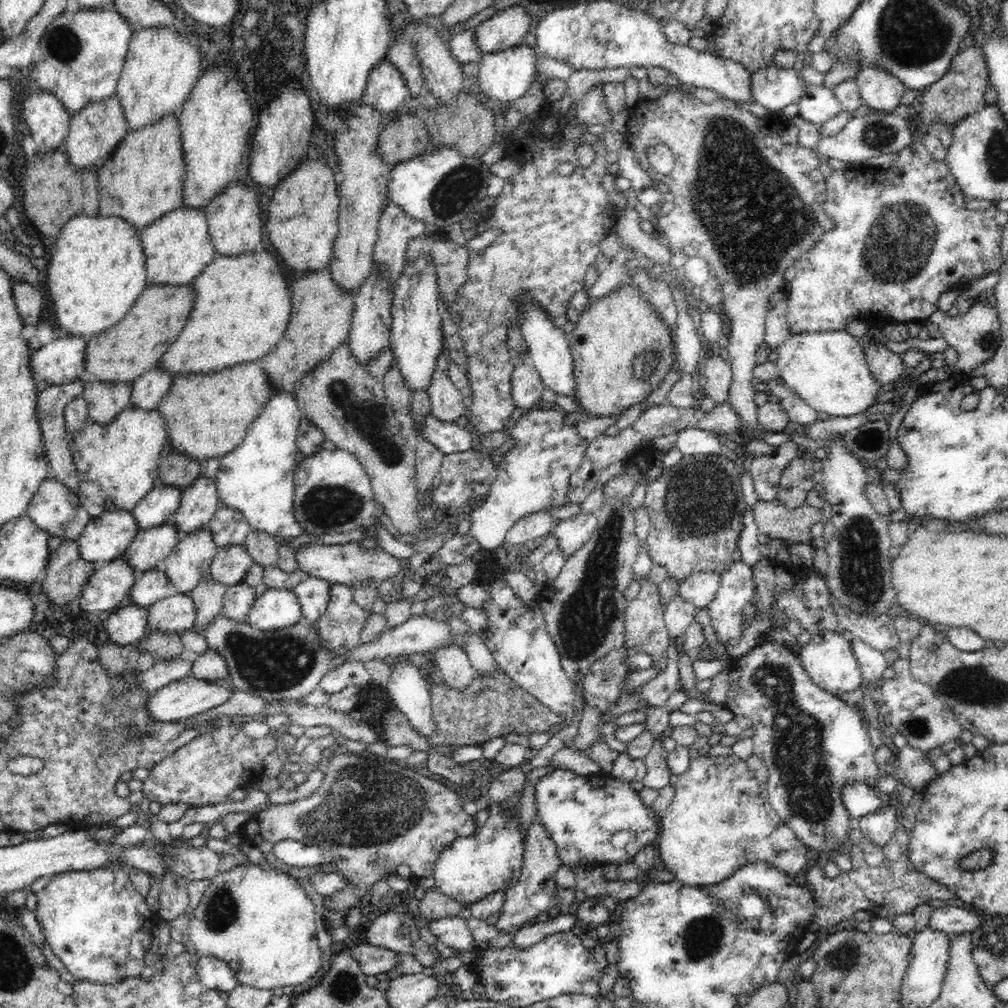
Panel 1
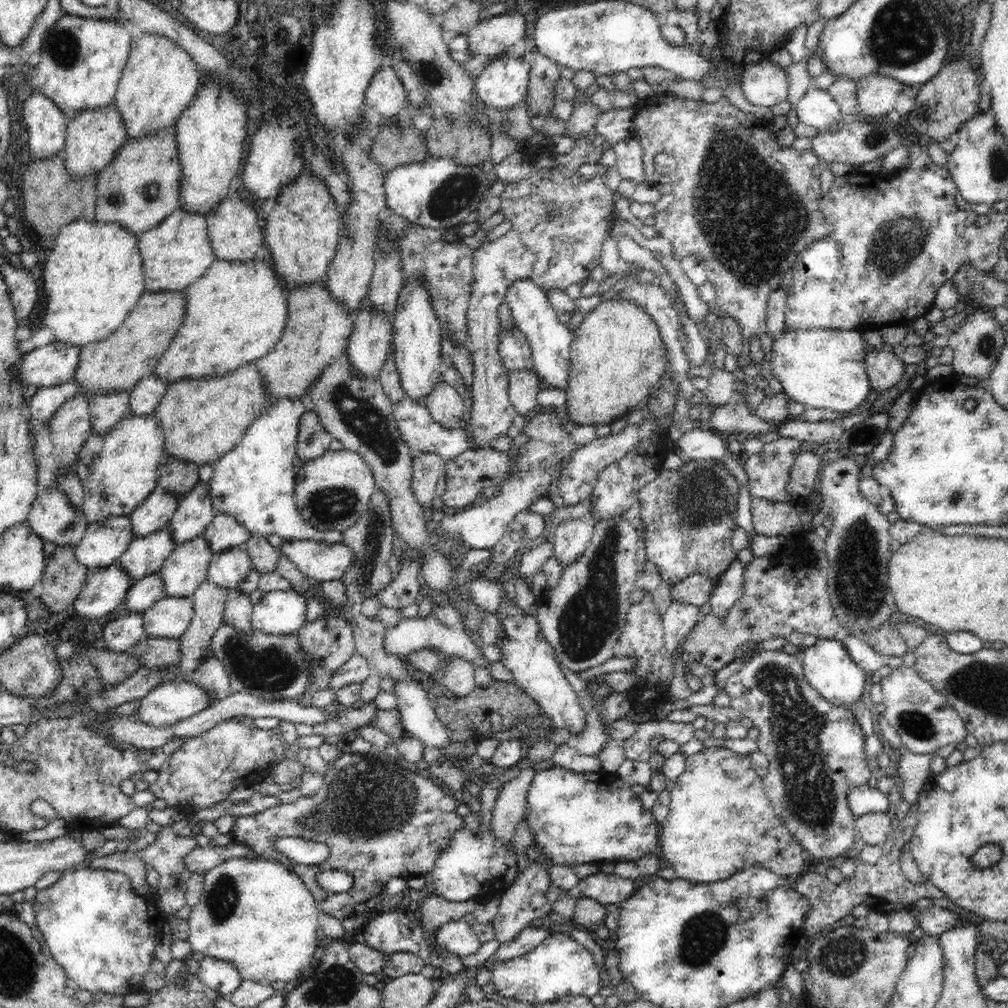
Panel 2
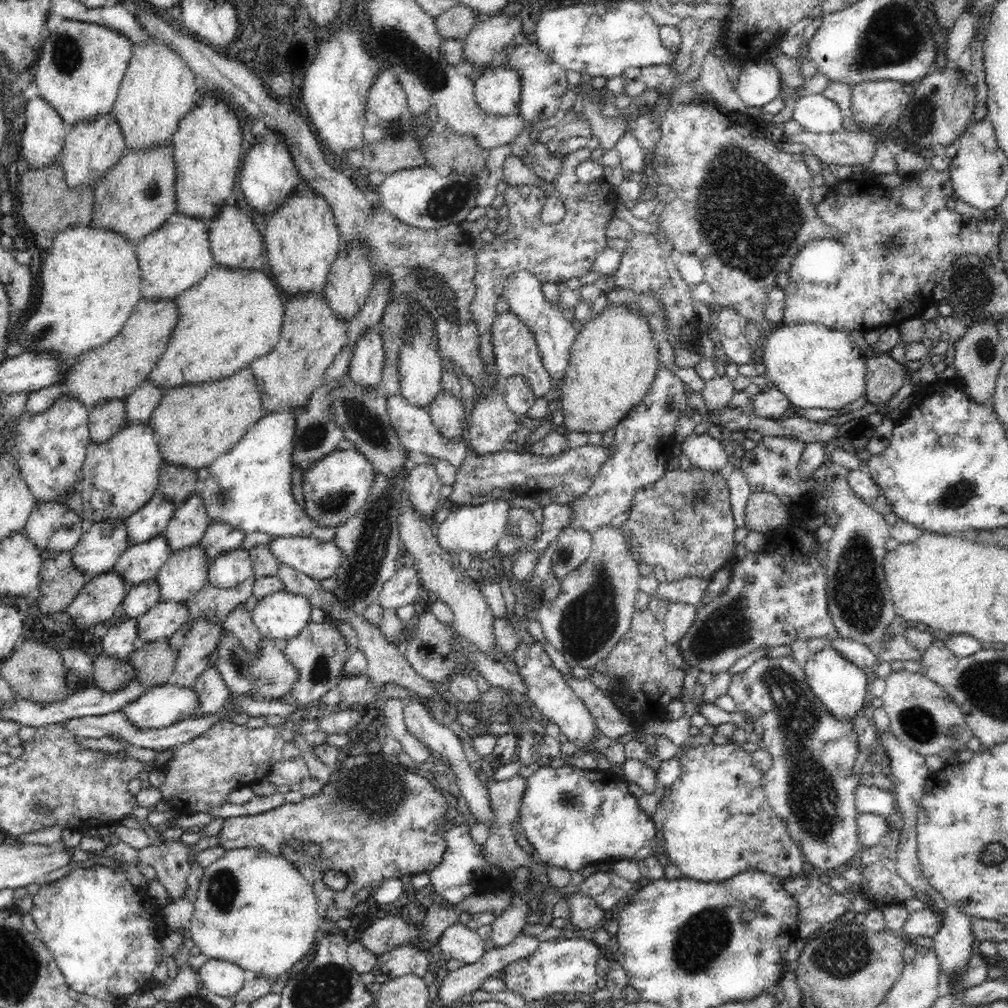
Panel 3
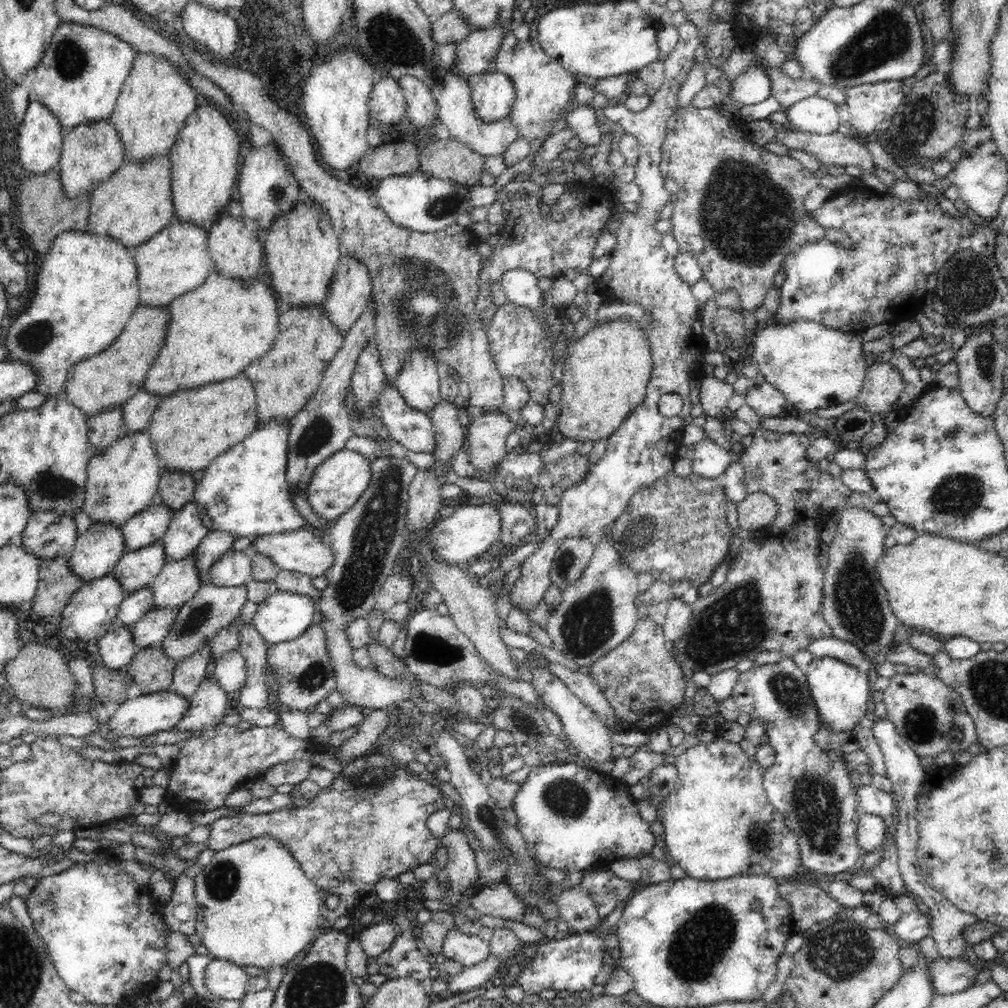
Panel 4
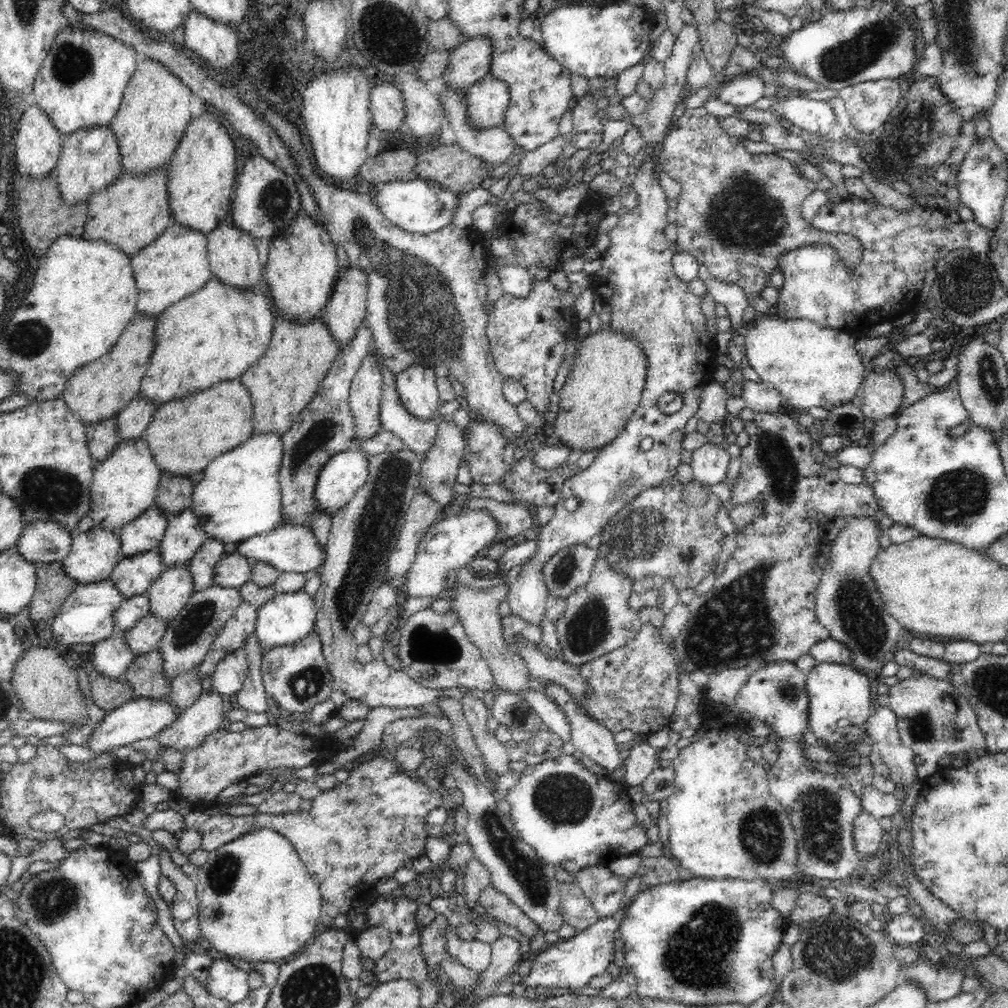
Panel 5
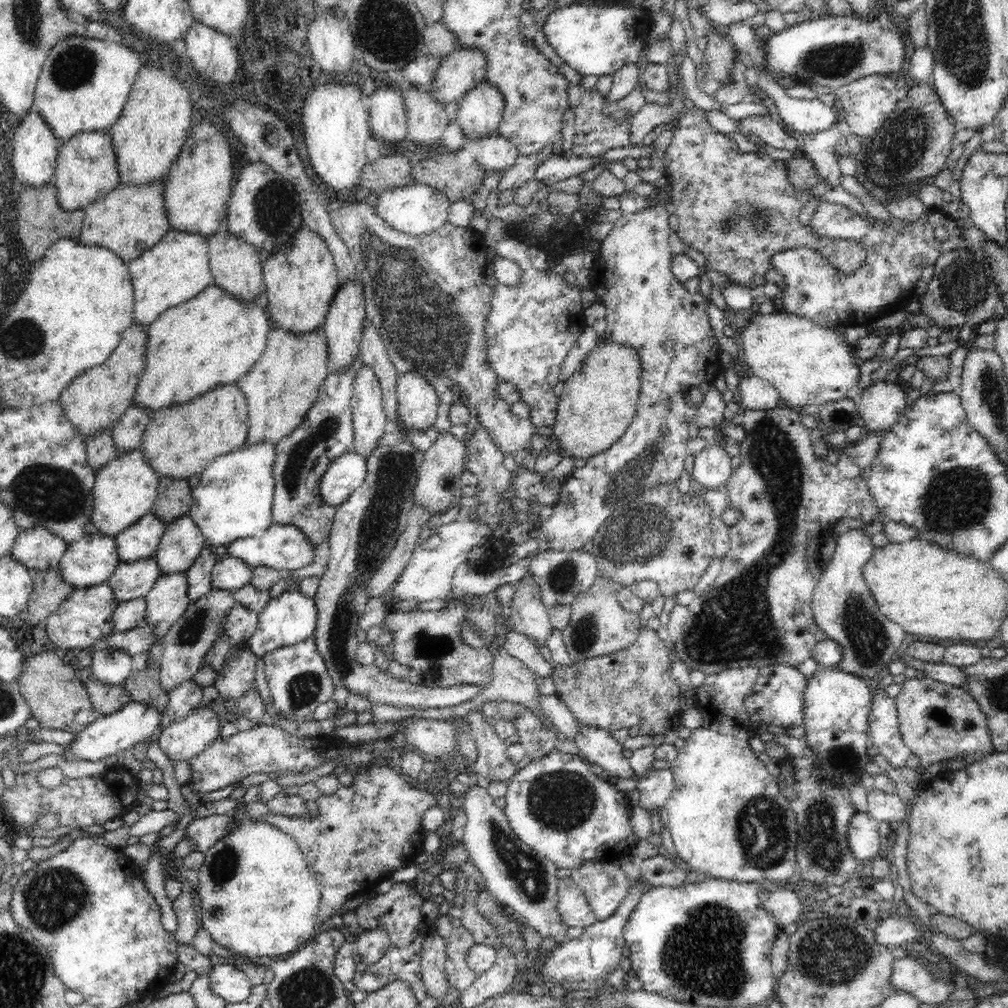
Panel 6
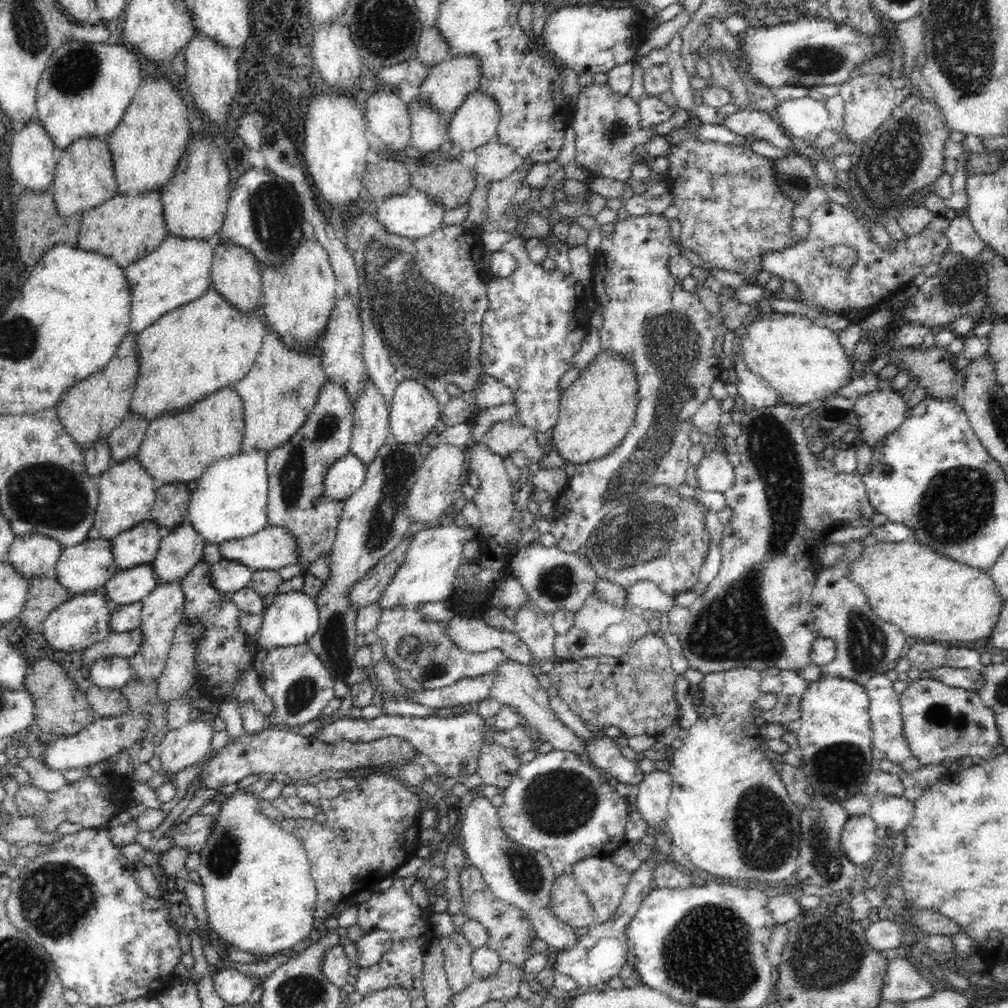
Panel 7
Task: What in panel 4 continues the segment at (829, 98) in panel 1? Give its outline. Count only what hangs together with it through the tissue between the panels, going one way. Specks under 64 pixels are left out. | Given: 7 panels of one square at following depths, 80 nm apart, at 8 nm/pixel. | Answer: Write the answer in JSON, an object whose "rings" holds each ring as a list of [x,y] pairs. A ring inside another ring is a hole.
{"rings":[[[814,95],[789,106],[786,113],[795,130],[828,135],[837,133],[840,124],[838,112],[835,102]]]}

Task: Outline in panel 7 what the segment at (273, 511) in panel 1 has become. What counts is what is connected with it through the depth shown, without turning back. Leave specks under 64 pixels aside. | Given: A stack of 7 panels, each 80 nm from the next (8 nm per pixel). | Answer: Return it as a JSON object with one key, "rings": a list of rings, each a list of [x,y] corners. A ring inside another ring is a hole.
{"rings":[[[265,450],[240,452],[232,458],[220,458],[204,470],[197,488],[191,492],[187,520],[208,543],[221,545],[226,541],[238,540],[256,534],[267,525],[268,473]]]}

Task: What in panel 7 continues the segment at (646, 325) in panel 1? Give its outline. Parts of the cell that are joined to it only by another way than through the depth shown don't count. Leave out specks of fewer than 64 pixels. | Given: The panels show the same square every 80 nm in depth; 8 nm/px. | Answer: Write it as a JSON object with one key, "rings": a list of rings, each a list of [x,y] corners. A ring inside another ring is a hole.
{"rings":[[[602,350],[577,379],[563,390],[552,446],[566,463],[586,464],[616,449],[632,427],[637,413],[638,381],[634,365],[613,350]]]}

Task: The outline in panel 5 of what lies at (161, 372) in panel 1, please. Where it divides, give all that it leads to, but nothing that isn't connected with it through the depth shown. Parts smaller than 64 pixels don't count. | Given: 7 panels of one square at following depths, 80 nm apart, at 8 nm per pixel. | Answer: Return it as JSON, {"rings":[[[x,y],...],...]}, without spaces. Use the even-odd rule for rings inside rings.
{"rings":[[[134,396],[130,402],[117,414],[119,439],[138,440],[144,435],[146,428],[153,422],[153,416],[158,408],[151,400]]]}

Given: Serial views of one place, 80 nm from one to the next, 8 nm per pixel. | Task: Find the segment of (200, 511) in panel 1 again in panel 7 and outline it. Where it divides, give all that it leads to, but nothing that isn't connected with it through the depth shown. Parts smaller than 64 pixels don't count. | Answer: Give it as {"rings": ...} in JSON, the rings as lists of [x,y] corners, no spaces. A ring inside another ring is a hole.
{"rings":[[[182,522],[162,537],[158,552],[151,563],[159,582],[182,580],[203,558],[208,542],[189,523]]]}

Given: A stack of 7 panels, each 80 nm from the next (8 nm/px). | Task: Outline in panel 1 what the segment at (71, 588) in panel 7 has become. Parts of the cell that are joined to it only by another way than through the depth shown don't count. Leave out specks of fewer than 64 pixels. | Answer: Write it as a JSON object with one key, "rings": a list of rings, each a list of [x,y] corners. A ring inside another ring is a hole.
{"rings":[[[110,510],[90,519],[77,538],[82,560],[99,563],[110,562],[126,552],[139,526],[131,511]]]}

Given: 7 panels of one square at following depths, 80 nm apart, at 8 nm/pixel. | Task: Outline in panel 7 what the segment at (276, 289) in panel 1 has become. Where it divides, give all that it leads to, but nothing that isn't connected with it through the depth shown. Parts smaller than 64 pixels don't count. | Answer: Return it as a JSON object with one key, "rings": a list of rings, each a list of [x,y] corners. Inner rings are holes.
{"rings":[[[210,288],[200,298],[176,310],[170,310],[137,334],[139,369],[129,410],[146,420],[154,420],[162,414],[184,410],[186,406],[192,406],[220,388],[232,386],[234,382],[242,380],[252,368],[263,343],[262,337],[266,333],[262,316],[257,316],[255,312],[238,312],[214,288]]]}

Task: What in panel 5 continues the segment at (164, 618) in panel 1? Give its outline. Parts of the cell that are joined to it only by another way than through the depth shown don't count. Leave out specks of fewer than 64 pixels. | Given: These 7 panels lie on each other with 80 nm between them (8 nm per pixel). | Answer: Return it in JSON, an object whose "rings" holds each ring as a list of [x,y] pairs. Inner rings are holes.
{"rings":[[[148,614],[133,628],[123,632],[124,641],[130,647],[130,651],[137,656],[159,651],[168,625],[168,623],[164,623],[164,621]]]}

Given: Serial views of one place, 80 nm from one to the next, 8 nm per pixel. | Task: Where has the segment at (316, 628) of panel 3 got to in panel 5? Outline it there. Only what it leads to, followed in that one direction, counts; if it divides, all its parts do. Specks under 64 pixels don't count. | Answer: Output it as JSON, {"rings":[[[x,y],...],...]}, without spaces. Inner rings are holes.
{"rings":[[[316,630],[295,644],[264,651],[262,656],[263,686],[278,707],[290,714],[310,712],[316,704],[330,699],[335,690],[332,675],[323,656],[320,636]]]}

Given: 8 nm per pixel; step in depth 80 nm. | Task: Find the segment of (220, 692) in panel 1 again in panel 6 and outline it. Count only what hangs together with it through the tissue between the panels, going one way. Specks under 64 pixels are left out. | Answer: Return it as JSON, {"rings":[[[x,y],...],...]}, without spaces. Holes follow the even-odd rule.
{"rings":[[[130,701],[122,709],[101,715],[94,722],[86,725],[74,740],[65,746],[66,754],[61,756],[68,762],[100,761],[118,755],[121,751],[130,750],[134,745],[153,735],[158,726],[162,727],[166,724],[164,714],[160,714],[158,709]]]}

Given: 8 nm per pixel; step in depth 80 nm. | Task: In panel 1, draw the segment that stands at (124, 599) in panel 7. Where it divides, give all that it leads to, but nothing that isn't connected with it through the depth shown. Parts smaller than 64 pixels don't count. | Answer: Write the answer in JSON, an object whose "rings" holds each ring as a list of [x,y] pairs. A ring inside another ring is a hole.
{"rings":[[[172,521],[150,530],[139,530],[123,558],[133,568],[136,578],[140,578],[143,572],[163,565],[178,541],[178,531]]]}

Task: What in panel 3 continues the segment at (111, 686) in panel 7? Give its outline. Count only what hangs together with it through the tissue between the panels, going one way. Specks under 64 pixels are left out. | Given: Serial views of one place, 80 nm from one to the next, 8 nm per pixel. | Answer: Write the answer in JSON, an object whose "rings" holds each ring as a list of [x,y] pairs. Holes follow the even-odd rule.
{"rings":[[[115,619],[108,624],[108,634],[102,638],[104,655],[118,661],[129,661],[129,655],[135,652],[138,644],[138,622],[134,619]]]}

